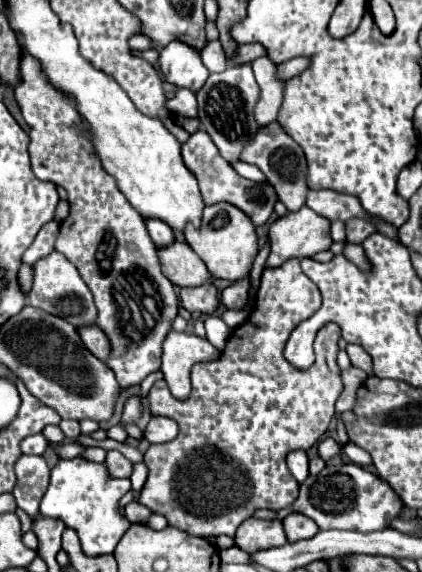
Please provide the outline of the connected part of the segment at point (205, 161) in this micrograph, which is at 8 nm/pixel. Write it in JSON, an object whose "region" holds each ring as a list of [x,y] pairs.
{"region":[[[197,130],[195,134],[191,134],[191,138],[183,144],[181,156],[183,156],[185,166],[195,174],[205,204],[215,204],[215,202],[225,200],[225,202],[241,208],[253,220],[255,226],[265,224],[269,220],[269,216],[273,214],[273,206],[279,200],[275,188],[269,182],[251,182],[251,180],[239,176],[237,170],[217,152],[213,140],[209,140],[209,134],[205,130]]]}

